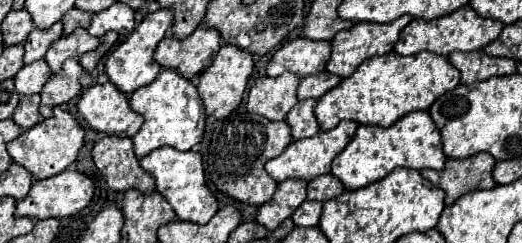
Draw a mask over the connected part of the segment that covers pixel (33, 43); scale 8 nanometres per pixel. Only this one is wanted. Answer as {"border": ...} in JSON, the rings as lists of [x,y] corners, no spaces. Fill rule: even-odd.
{"border":[[[55,22],[51,28],[47,30],[39,30],[35,28],[29,36],[27,36],[27,42],[23,44],[25,46],[25,56],[23,56],[23,62],[25,64],[31,64],[35,60],[41,60],[49,48],[49,44],[53,40],[57,40],[61,36],[61,28],[63,24],[61,22]]]}

